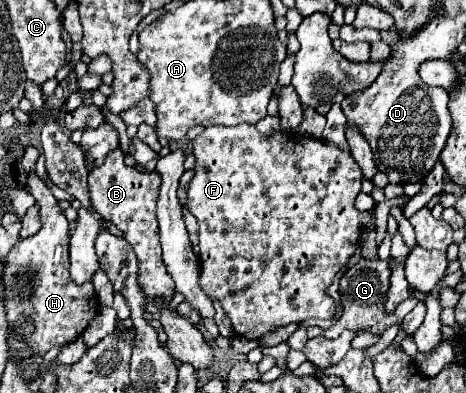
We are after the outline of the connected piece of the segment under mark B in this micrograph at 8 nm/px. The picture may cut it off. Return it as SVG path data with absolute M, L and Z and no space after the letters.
M116 149L110 153L110 157L106 157L106 165L94 169L94 173L88 175L88 189L92 207L108 223L114 223L124 233L124 239L132 245L140 263L138 281L148 297L146 305L154 305L154 297L166 297L166 301L170 301L176 291L172 277L166 273L166 267L162 265L162 249L158 245L158 221L156 221L156 201L160 189L158 173L156 171L140 173L134 167L126 167L122 151Z

